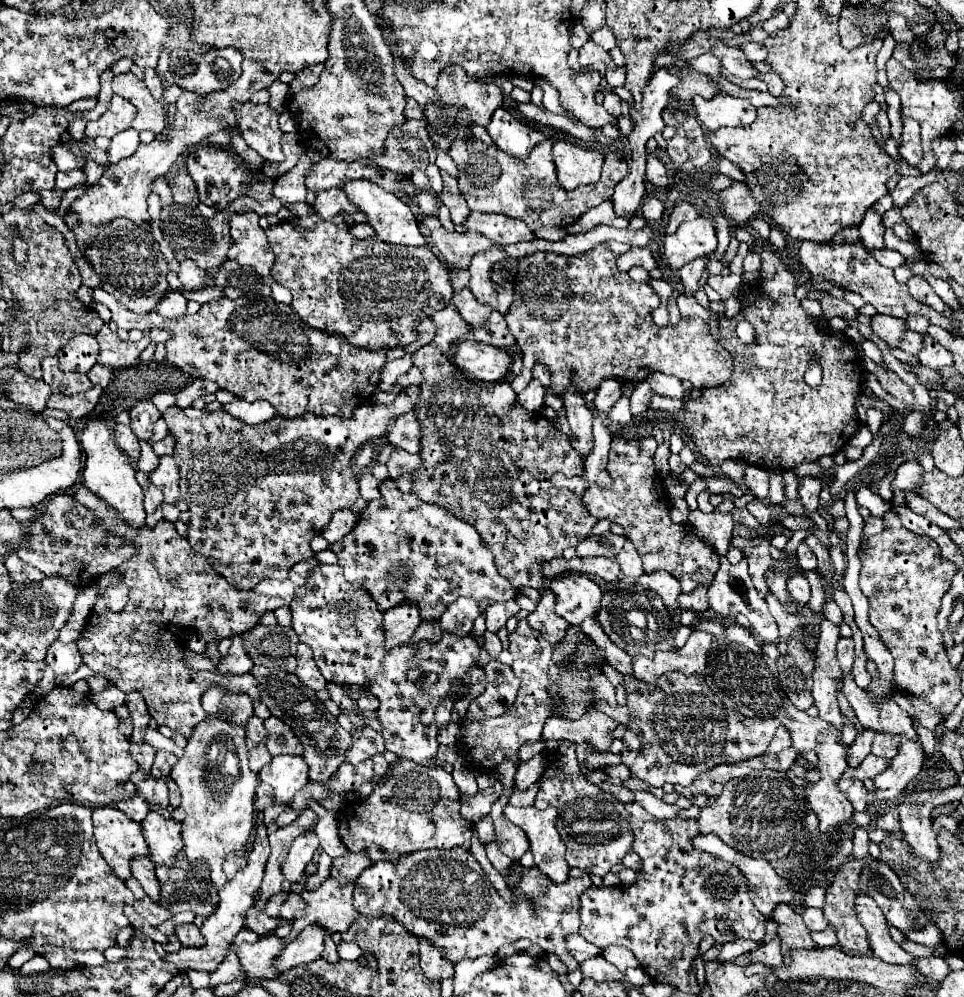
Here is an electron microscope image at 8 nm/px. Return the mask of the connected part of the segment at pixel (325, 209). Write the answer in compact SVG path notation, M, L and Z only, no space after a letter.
M329 188L329 190L321 190L321 192L315 192L315 202L311 204L315 214L321 218L321 220L331 220L337 212L355 212L355 208L351 206L351 202L347 200L347 196L337 190L337 188Z

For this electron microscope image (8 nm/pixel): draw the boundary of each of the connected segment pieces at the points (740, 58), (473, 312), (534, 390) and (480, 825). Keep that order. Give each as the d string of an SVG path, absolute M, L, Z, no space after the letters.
M717 42L713 46L713 54L719 58L721 66L733 74L733 76L739 76L739 78L759 78L761 74L755 70L755 66L745 58L745 54L739 50L739 48L731 48L723 42Z
M463 288L461 292L457 292L453 296L453 304L459 310L459 314L463 316L463 320L469 322L471 326L485 324L485 318L489 318L491 312L493 312L491 306L477 302L477 298L473 296L473 292L469 288Z
M531 380L529 386L517 396L519 398L519 404L529 410L529 412L539 412L541 406L543 406L543 396L547 394L547 388L541 386L541 382L537 380Z
M483 816L483 818L475 824L475 830L477 830L477 834L479 834L479 838L481 838L483 844L487 844L487 842L491 842L491 840L495 838L495 828L493 828L491 816Z

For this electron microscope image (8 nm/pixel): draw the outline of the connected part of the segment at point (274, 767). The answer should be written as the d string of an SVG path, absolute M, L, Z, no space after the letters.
M283 754L275 756L271 764L259 772L259 778L275 790L275 802L289 804L293 796L309 782L307 770L309 768L301 756Z

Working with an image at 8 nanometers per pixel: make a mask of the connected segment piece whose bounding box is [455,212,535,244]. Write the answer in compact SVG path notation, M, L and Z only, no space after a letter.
M469 212L469 218L461 224L461 226L455 226L457 232L463 232L463 230L477 230L481 232L483 236L487 236L489 240L495 240L499 244L513 244L513 242L523 242L523 240L535 240L535 234L519 220L513 220L505 214L481 214L481 212Z

